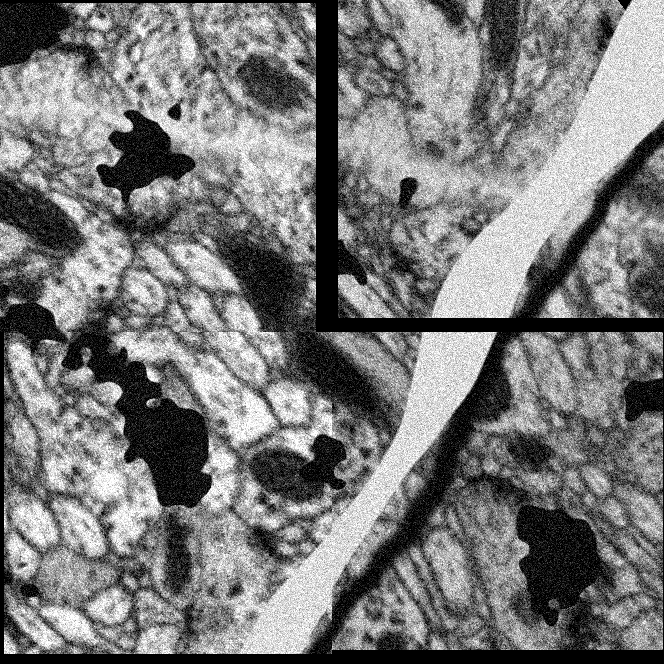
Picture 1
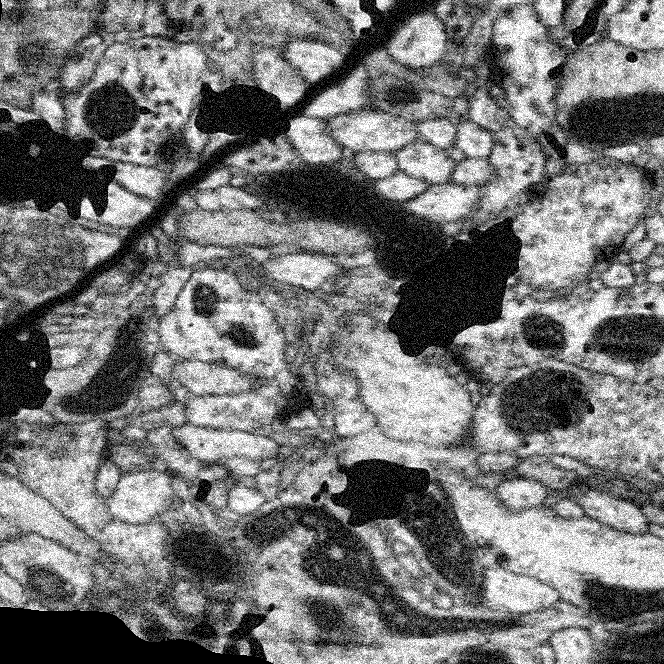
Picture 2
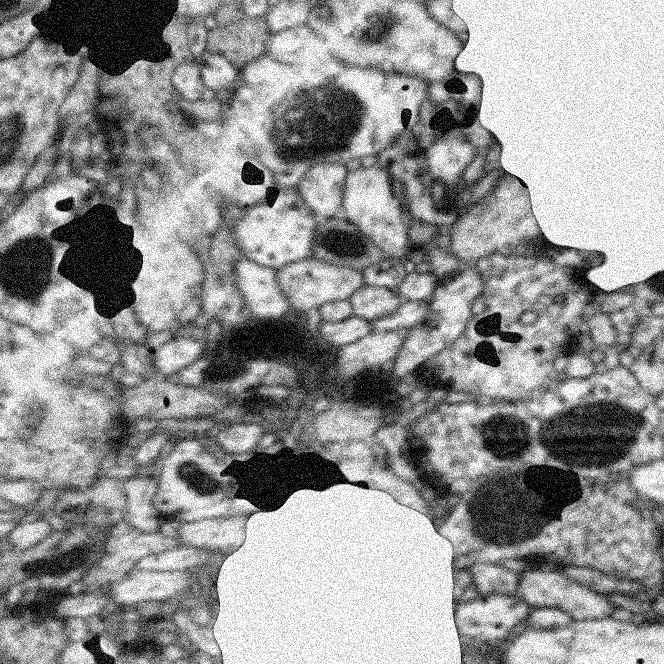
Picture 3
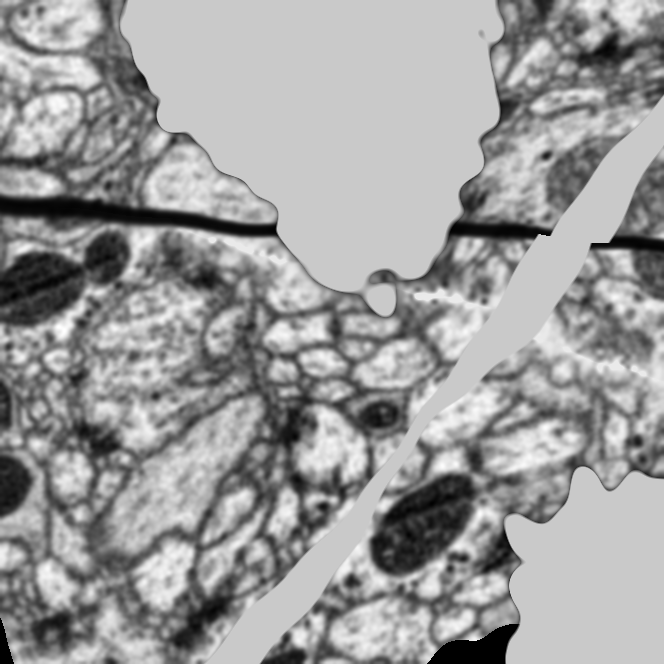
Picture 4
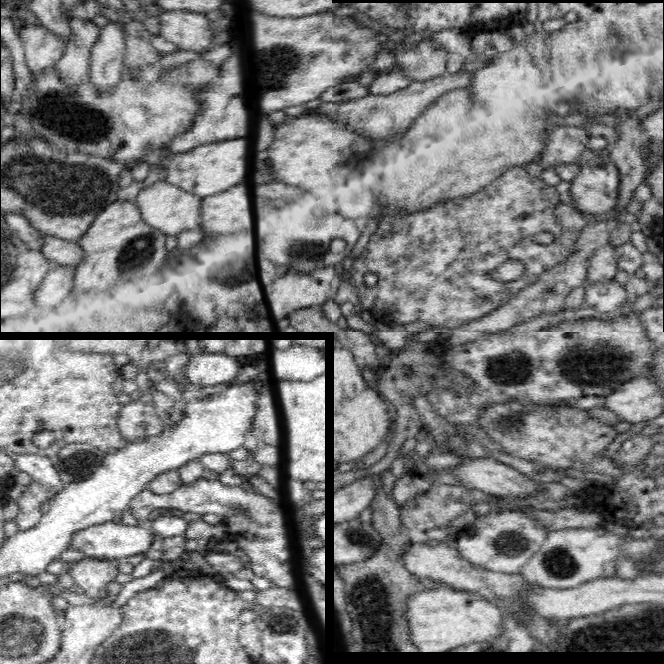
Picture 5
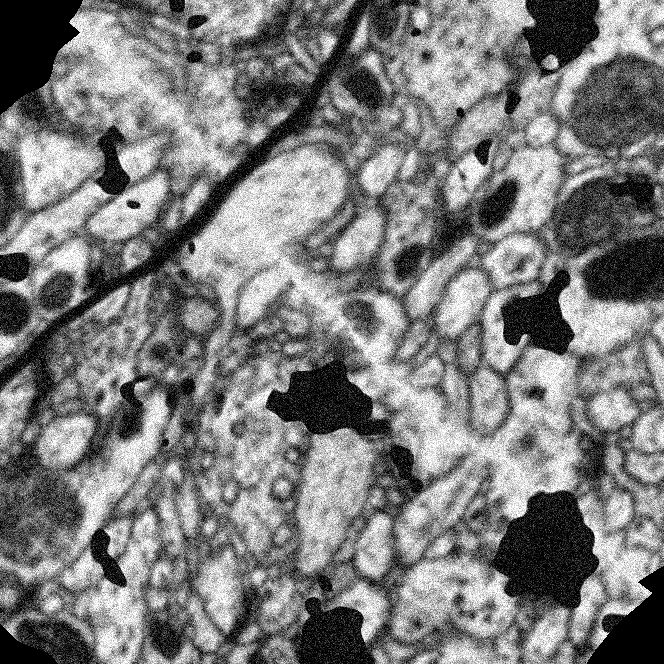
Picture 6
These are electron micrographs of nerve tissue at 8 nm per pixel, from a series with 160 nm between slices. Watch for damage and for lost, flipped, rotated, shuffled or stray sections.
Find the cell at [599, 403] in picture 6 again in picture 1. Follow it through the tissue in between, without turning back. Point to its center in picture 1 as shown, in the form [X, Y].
[154, 645]

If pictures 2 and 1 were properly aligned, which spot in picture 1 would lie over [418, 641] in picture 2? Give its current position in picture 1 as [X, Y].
[567, 26]

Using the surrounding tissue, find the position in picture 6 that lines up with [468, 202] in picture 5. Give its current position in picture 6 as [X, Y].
[291, 508]

